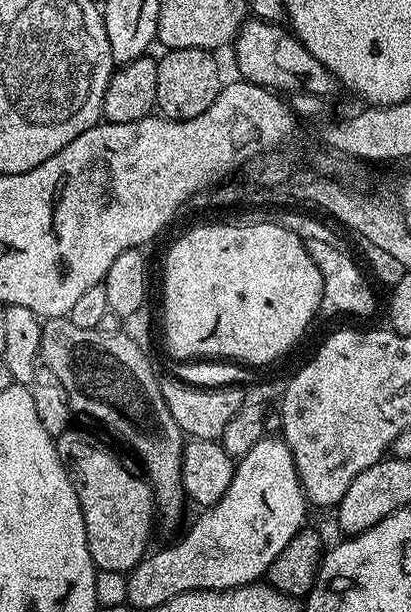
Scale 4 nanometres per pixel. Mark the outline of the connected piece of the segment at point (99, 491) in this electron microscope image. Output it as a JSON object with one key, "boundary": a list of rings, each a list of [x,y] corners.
{"boundary":[[[75,430],[57,436],[55,448],[81,503],[89,553],[99,571],[130,573],[149,551],[151,518],[157,515],[153,488],[146,478],[138,479],[109,448],[94,443],[85,432]]]}

